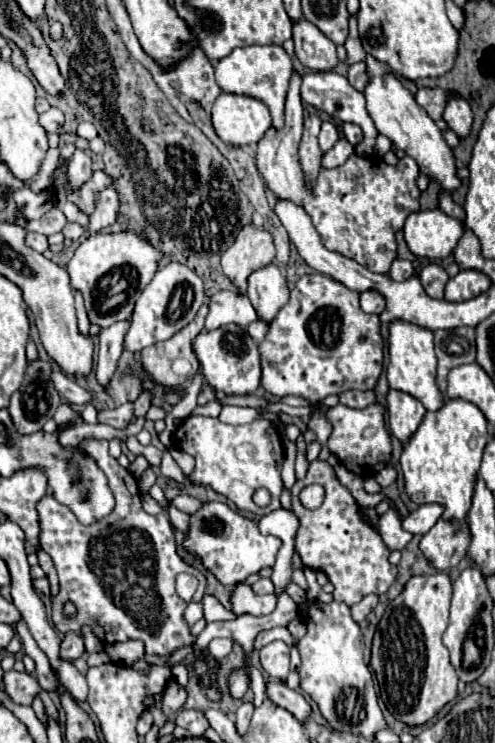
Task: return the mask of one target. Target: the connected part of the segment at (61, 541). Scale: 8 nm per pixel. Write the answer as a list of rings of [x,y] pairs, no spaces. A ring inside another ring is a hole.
[[[84,438],[78,448],[106,474],[108,486],[116,498],[116,508],[106,520],[84,526],[70,508],[60,504],[52,494],[46,494],[38,502],[40,548],[50,554],[60,578],[60,590],[50,598],[52,622],[62,634],[76,632],[78,636],[82,636],[82,628],[88,626],[104,644],[142,640],[148,656],[168,658],[180,648],[196,642],[190,624],[184,620],[186,602],[176,596],[174,590],[176,574],[188,572],[198,578],[200,584],[192,598],[194,602],[200,602],[204,596],[206,576],[180,558],[174,530],[166,514],[150,516],[142,510],[136,478],[108,454],[108,440]],[[66,600],[78,606],[78,624],[68,624],[66,618],[58,618],[58,604]]]

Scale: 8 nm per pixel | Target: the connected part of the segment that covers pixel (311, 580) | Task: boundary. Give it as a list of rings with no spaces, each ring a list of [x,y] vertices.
[[[304,568],[304,576],[306,576],[308,586],[310,586],[310,590],[308,590],[308,598],[310,598],[312,602],[324,602],[324,604],[328,604],[328,602],[334,600],[332,594],[326,594],[326,592],[318,586],[318,582],[316,582],[316,574],[314,574],[310,568]]]

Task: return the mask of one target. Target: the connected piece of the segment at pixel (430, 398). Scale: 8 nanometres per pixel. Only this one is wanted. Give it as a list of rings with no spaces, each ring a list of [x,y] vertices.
[[[392,320],[388,328],[388,382],[390,388],[408,392],[424,404],[426,410],[438,410],[444,394],[436,386],[436,354],[432,344],[432,330],[412,324],[408,320]]]

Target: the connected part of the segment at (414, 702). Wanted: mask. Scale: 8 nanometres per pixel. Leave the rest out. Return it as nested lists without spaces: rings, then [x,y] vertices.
[[[448,574],[412,576],[404,584],[404,590],[388,604],[374,634],[370,668],[376,672],[380,696],[394,718],[410,726],[428,722],[446,702],[454,700],[458,692],[458,674],[442,644],[450,598],[452,580]]]

